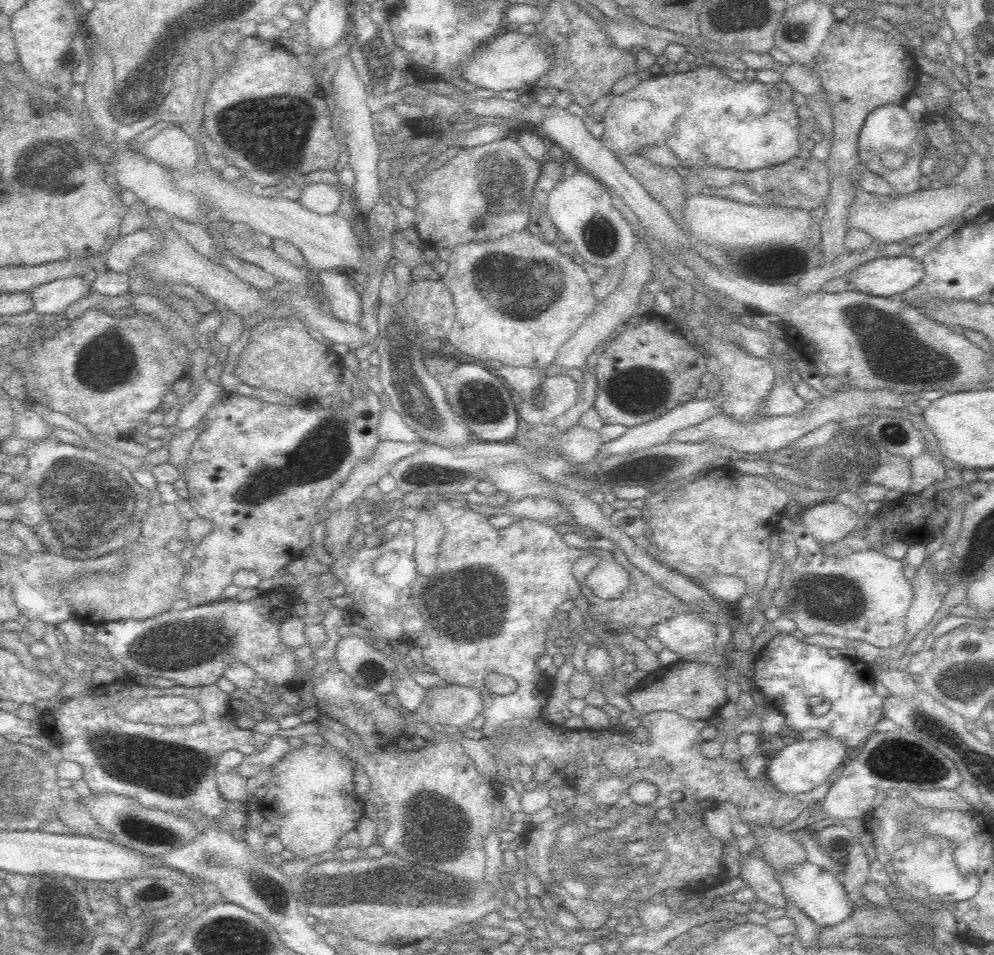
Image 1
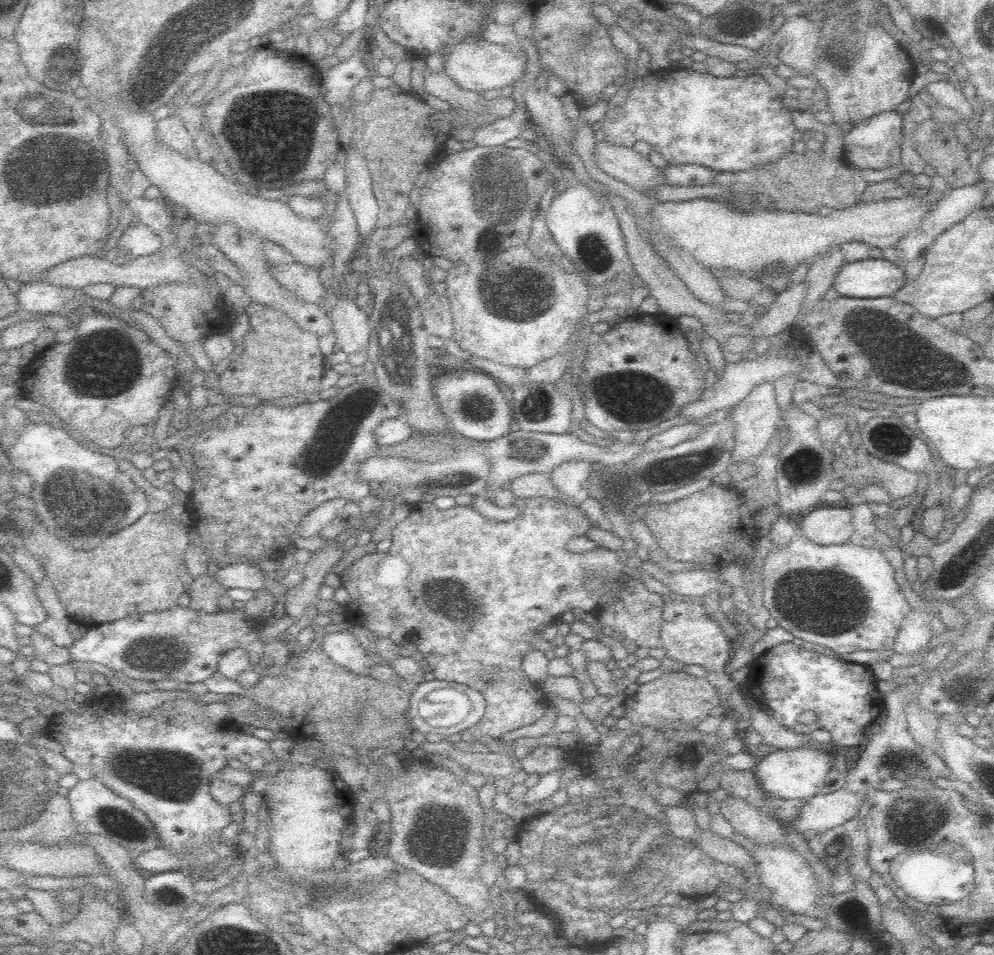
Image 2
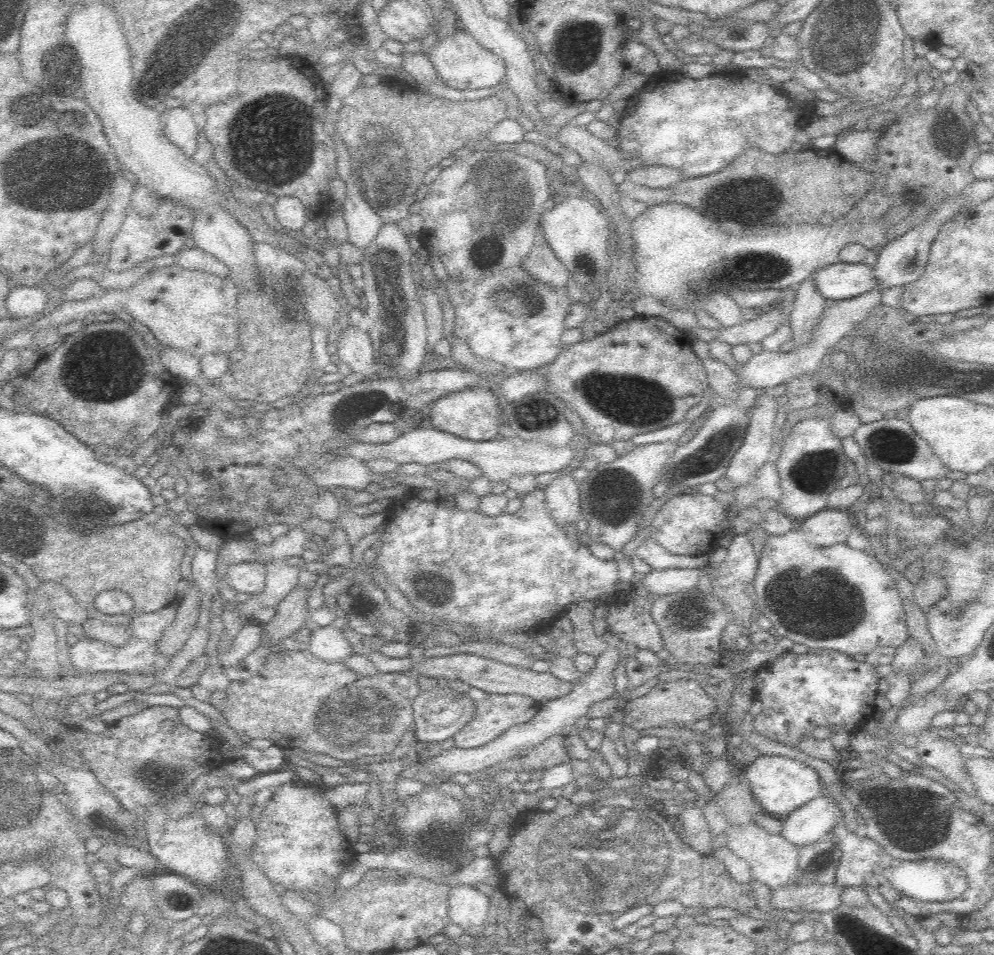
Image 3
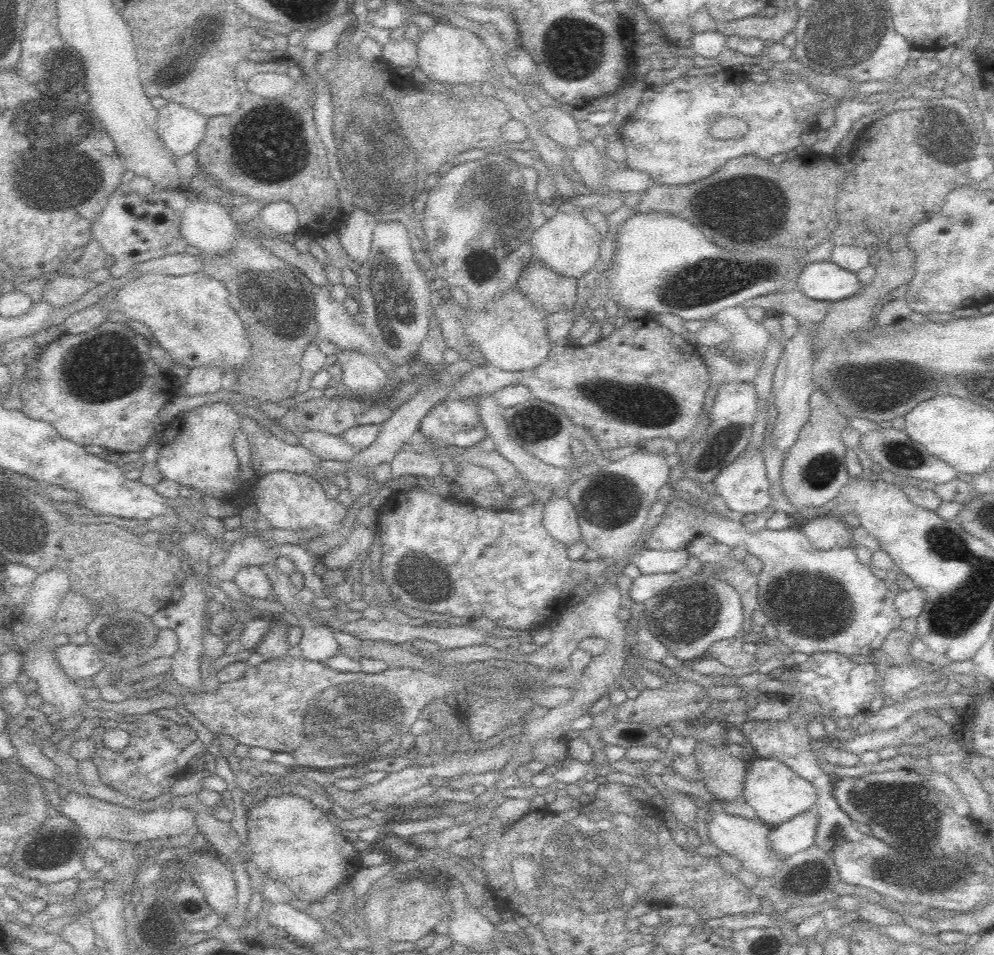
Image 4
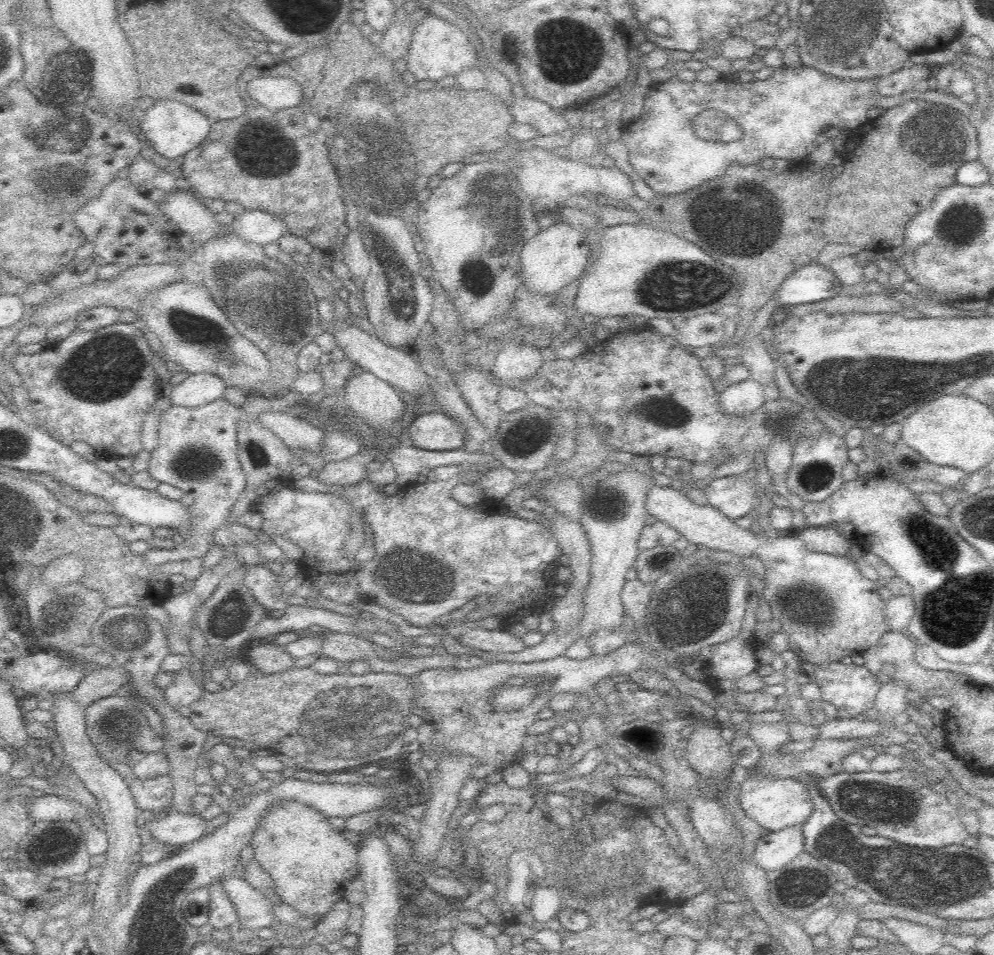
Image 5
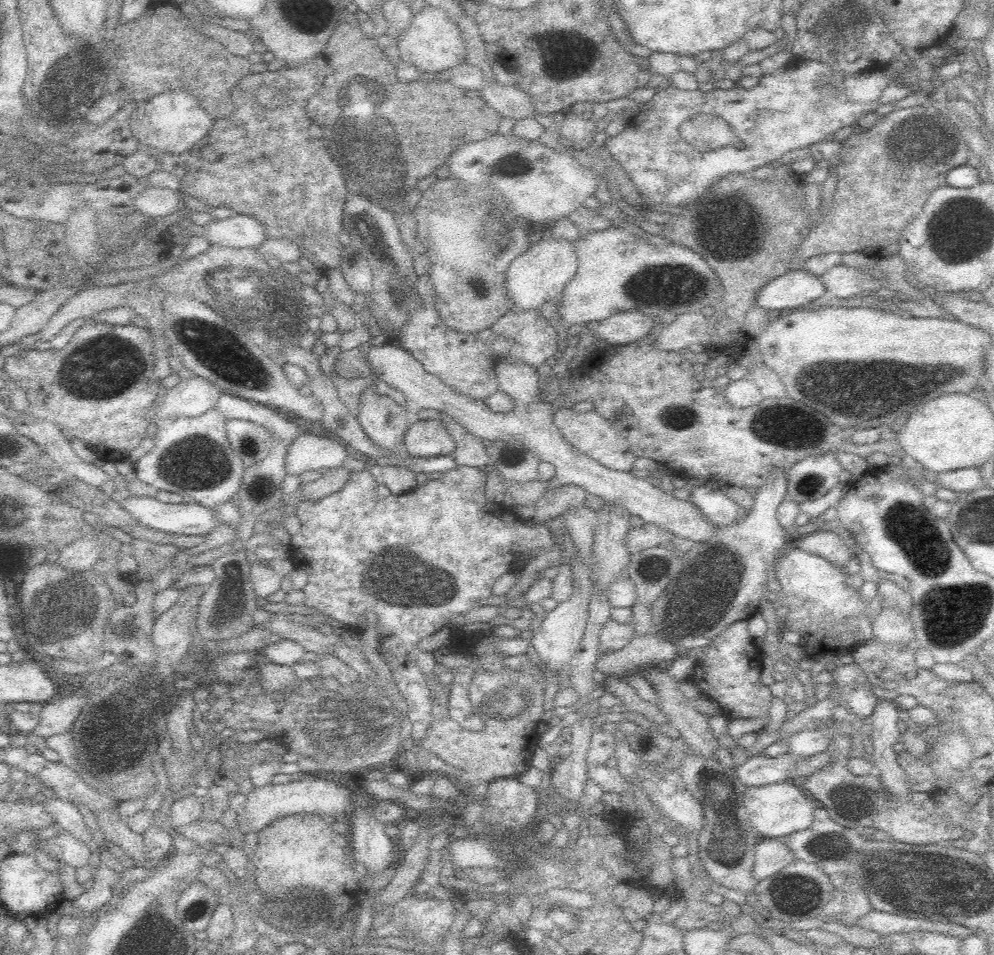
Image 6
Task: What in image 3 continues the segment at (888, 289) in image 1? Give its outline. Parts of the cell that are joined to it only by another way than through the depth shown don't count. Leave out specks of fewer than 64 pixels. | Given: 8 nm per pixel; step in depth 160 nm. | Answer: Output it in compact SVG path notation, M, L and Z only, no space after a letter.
M830 263L828 266L822 266L822 270L818 270L812 279L818 292L828 302L856 298L876 286L874 267L860 263Z

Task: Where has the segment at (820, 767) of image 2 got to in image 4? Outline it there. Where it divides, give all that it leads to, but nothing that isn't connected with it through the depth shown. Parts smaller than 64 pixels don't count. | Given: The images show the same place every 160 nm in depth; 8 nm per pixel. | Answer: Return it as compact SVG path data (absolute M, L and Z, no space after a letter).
M753 757L748 763L748 774L744 782L742 802L747 803L756 813L756 820L770 828L811 810L817 802L817 790L808 780L799 777L786 763L774 758Z

